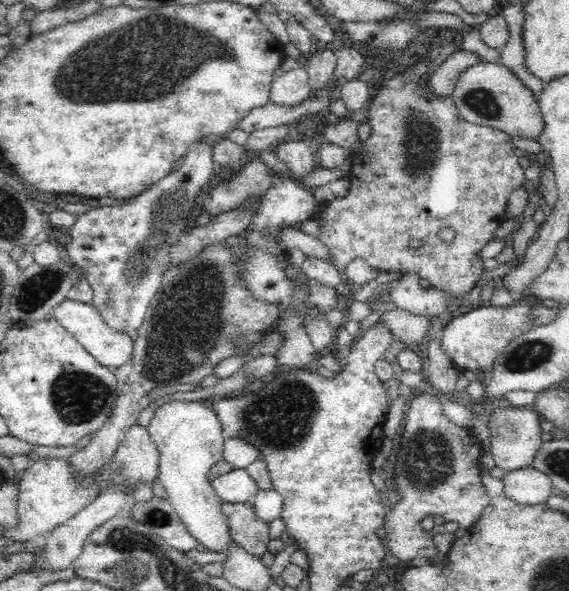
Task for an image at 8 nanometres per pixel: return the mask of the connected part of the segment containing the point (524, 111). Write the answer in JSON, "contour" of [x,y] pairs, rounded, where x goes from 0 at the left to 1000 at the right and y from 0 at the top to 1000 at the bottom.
{"contour":[[[845,105],[837,112],[822,112],[822,118],[808,122],[793,161],[815,205],[865,215],[903,234],[924,237],[946,239],[954,225],[958,206],[947,171],[893,113],[875,105]]]}

